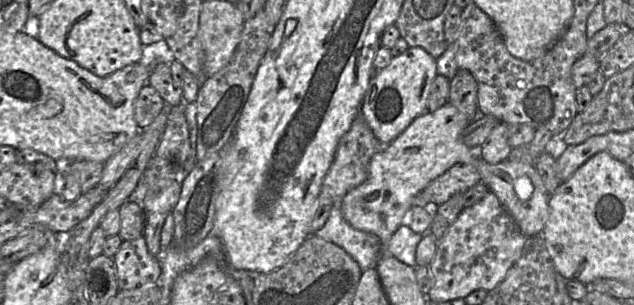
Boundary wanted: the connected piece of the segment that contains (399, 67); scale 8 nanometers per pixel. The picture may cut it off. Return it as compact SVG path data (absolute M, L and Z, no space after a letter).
M408 47L369 81L360 105L363 117L382 144L392 142L416 117L426 111L431 85L437 75L436 59L421 47Z

